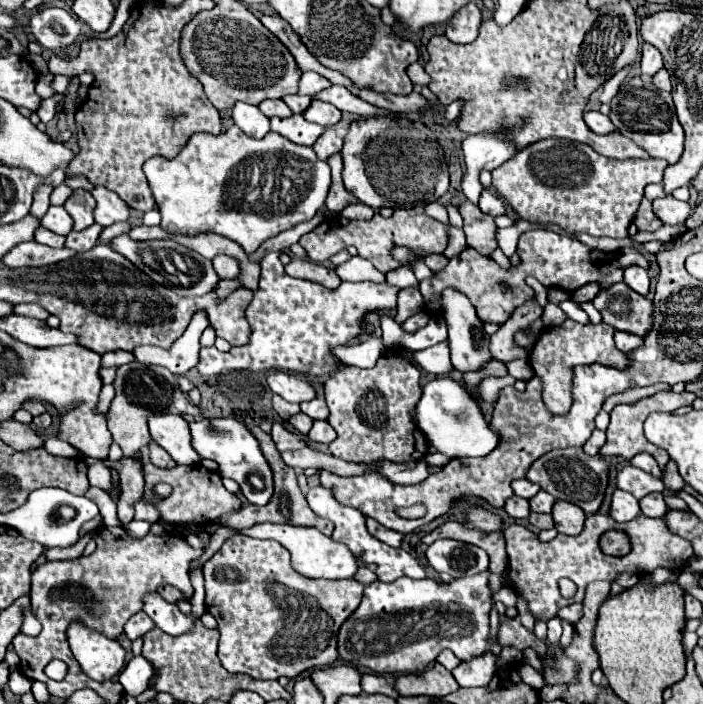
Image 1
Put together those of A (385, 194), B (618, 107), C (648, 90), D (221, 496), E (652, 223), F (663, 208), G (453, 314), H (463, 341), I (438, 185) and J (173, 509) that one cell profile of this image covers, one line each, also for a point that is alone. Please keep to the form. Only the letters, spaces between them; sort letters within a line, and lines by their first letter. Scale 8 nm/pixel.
A I
B C
D J
E
F
G H

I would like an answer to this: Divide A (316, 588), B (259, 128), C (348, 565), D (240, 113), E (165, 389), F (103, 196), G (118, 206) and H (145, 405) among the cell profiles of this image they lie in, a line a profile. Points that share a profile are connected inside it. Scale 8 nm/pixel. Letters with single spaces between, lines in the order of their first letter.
A
B D
C
E H
F G

